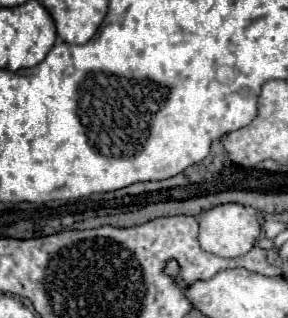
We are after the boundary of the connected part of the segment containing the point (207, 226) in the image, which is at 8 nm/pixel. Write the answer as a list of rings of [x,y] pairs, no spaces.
[[[242,204],[214,206],[208,212],[204,212],[200,218],[200,246],[216,256],[224,256],[224,258],[244,256],[256,244],[258,236],[260,236],[260,224],[256,216]]]

